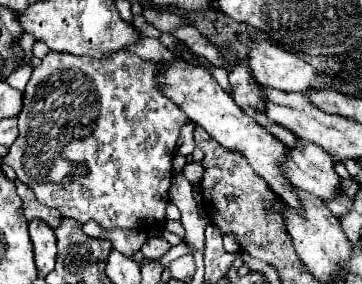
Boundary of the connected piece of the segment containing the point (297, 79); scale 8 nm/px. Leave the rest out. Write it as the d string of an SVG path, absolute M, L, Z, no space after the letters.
M266 40L251 43L248 59L254 79L260 85L268 85L286 93L296 91L306 95L316 79L314 67Z

